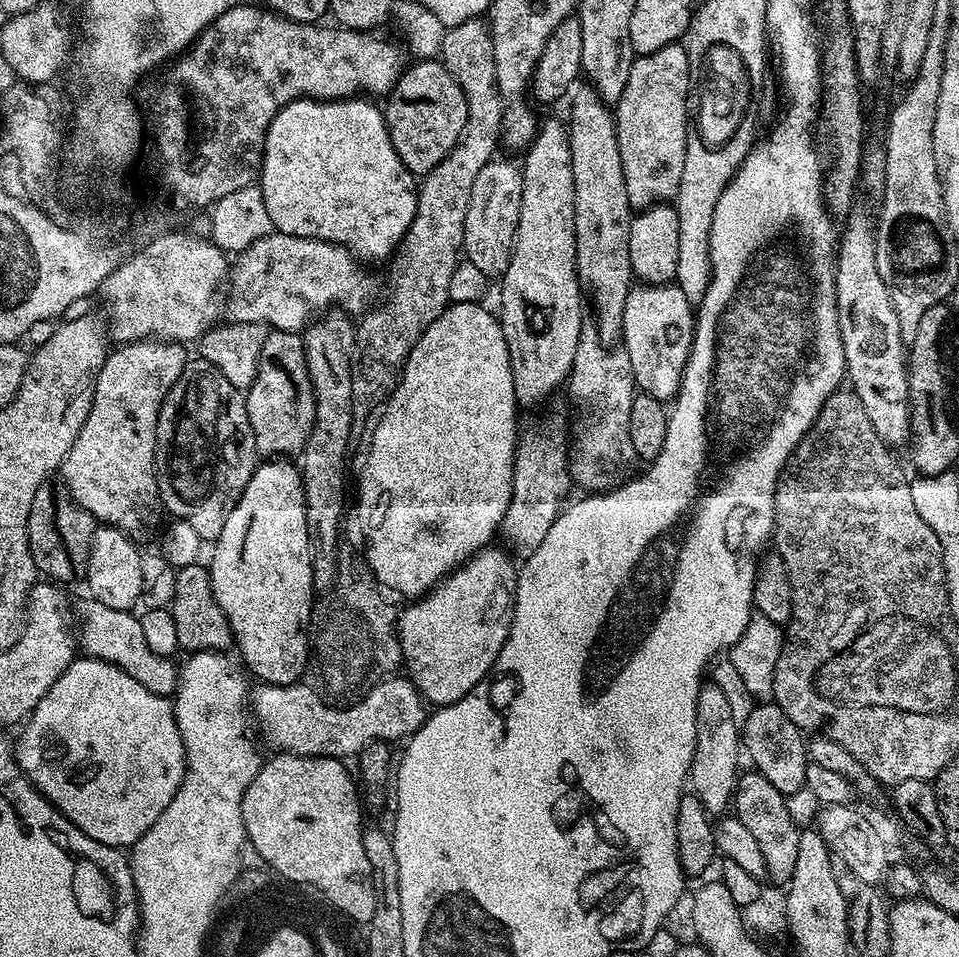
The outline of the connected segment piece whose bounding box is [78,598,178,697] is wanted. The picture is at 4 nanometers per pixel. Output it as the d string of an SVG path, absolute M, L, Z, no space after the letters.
M91 598L85 599L86 602L80 608L80 628L78 624L78 648L84 656L93 656L95 660L105 660L130 674L137 682L142 682L146 690L150 690L159 696L171 697L175 693L178 683L178 668L171 659L162 654L154 654L150 646L146 643L146 638L142 635L142 622L135 611L114 610L110 606L102 606L102 602Z

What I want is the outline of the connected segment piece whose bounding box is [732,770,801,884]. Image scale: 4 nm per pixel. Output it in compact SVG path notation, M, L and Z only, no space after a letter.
M755 770L744 771L737 777L736 794L733 797L732 810L742 826L757 839L764 859L769 881L774 884L786 884L793 876L794 865L798 858L800 826L797 826L788 800L780 791L770 785L764 775Z

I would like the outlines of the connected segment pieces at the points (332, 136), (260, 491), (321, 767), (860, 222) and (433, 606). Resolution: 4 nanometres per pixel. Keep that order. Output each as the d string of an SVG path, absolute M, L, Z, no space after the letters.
M349 98L346 100L295 100L290 102L270 122L268 133L264 139L264 161L260 164L258 186L262 190L262 198L266 202L266 210L270 214L270 222L275 231L291 236L302 238L314 238L325 240L330 244L340 244L347 252L351 252L357 261L384 260L395 253L408 232L409 226L414 222L416 213L416 194L418 191L417 177L398 158L394 146L390 142L388 127L384 125L384 114L379 107L371 104L373 101L368 98Z
M272 458L261 463L254 470L250 482L246 482L246 490L242 490L239 502L230 510L230 518L226 518L226 526L222 526L222 534L214 541L212 552L212 589L214 598L218 598L218 606L222 606L222 614L226 614L226 622L232 631L235 647L240 647L240 656L244 659L243 667L257 676L257 681L265 684L295 684L301 679L304 667L310 664L310 625L312 623L312 606L314 589L312 587L312 555L308 545L308 527L306 526L306 505L304 505L304 484L300 480L300 469L295 463L284 458Z
M281 752L272 754L272 757L265 759L260 765L258 778L250 782L246 794L242 798L242 816L246 821L246 834L252 835L252 841L256 848L260 848L260 855L270 861L270 866L280 868L288 876L296 876L296 880L310 882L318 885L318 890L326 893L326 898L334 902L334 906L345 908L351 916L360 916L362 920L368 920L372 916L372 884L368 884L368 876L372 873L370 861L366 858L366 850L362 850L362 834L364 828L360 824L360 808L362 809L362 796L358 791L357 781L348 773L348 768L343 759L335 756L295 756L293 752Z
M853 207L847 213L848 221L842 224L842 235L838 240L836 256L836 309L838 310L838 330L842 338L844 367L851 391L858 394L870 423L878 430L878 438L895 446L909 439L912 423L912 407L908 404L908 366L906 363L906 342L898 330L898 314L894 314L894 302L890 302L890 290L878 274L876 261L877 221L864 208Z
M489 546L482 551L477 552L476 555L461 564L459 568L450 576L444 577L439 584L430 592L424 593L423 596L413 599L412 604L408 609L399 613L396 622L396 634L400 639L400 655L406 661L406 668L408 664L407 675L410 677L412 685L420 691L421 696L425 701L432 706L443 706L445 704L453 704L458 702L466 694L470 694L470 690L474 690L474 686L478 686L478 682L482 682L482 678L488 675L488 672L494 666L494 662L498 658L498 654L502 650L502 646L506 642L506 638L510 634L510 626L512 625L512 615L514 614L514 602L516 601L516 573L518 571L517 565L514 563L513 557L509 555L503 547Z

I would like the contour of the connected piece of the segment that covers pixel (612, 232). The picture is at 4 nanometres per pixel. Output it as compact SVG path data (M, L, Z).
M587 82L575 85L571 100L572 109L566 115L566 127L574 170L576 273L580 275L591 311L592 308L596 311L594 327L600 334L600 341L616 346L621 343L624 334L626 298L634 287L630 266L630 222L634 210L626 198L626 178L622 178L622 154L618 154L616 121L609 105Z

